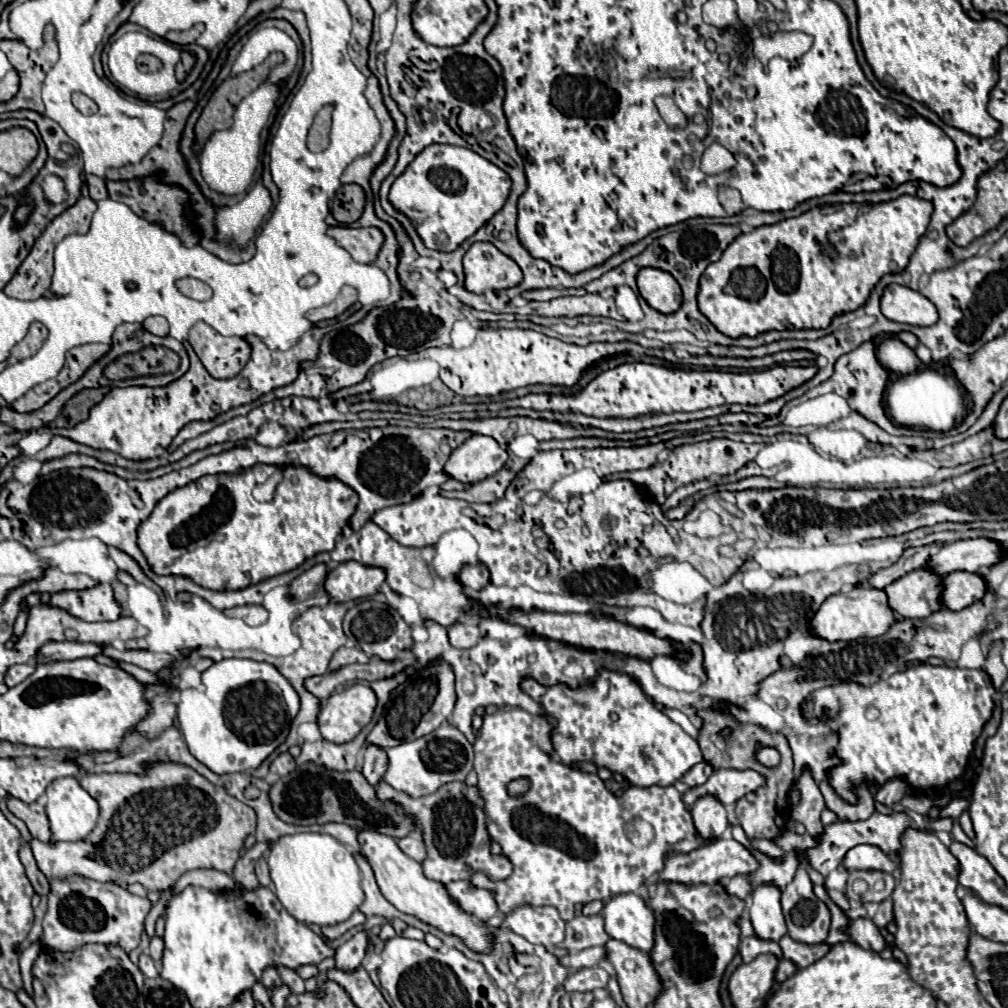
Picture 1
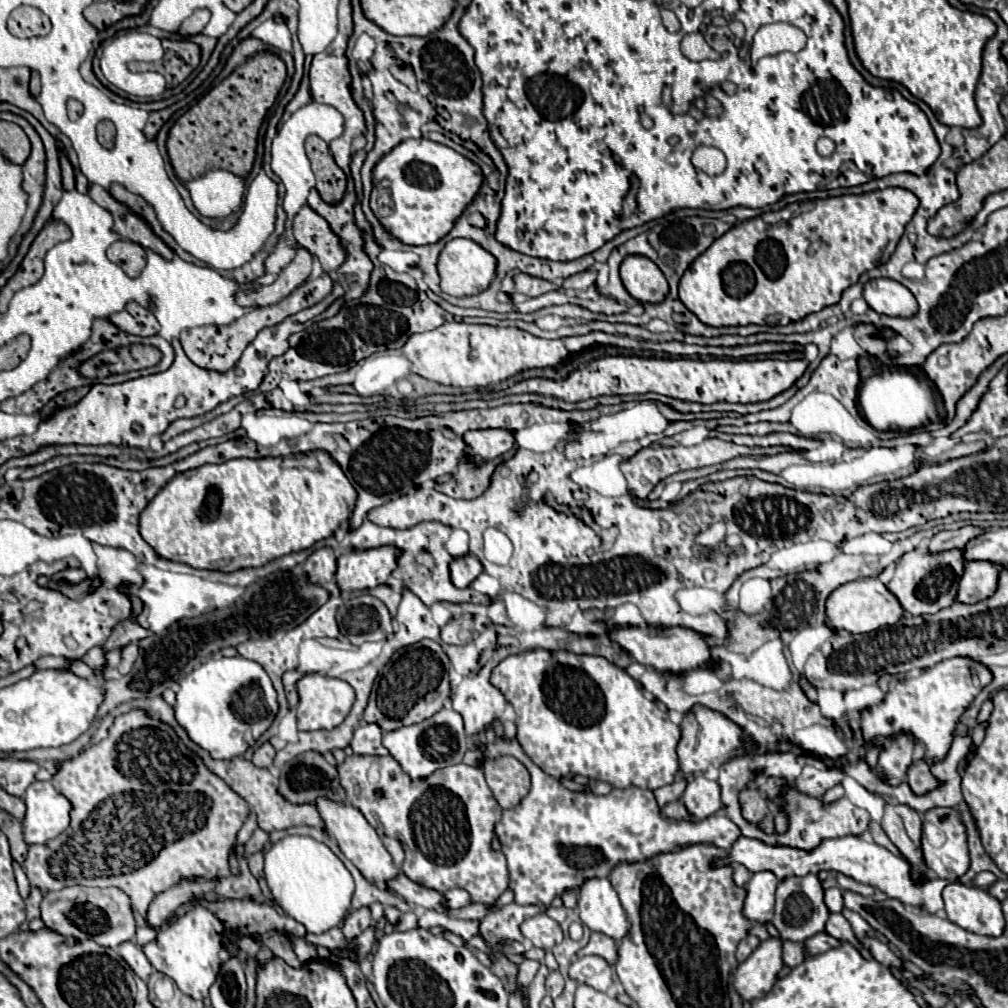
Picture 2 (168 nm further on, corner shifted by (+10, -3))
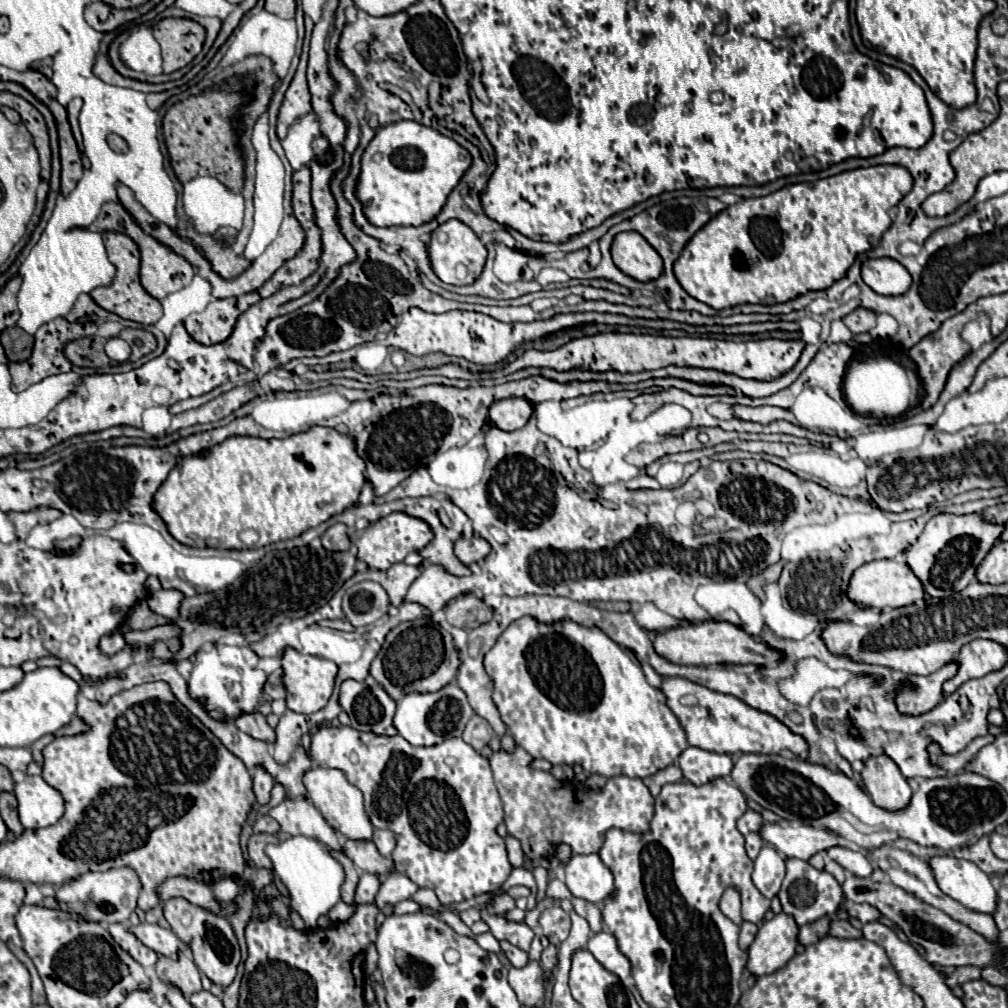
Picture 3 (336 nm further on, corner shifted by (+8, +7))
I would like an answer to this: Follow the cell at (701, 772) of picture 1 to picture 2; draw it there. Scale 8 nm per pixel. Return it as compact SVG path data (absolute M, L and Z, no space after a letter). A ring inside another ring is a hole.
M692 706L680 722L680 742L678 742L678 760L682 772L694 772L694 770L708 770L710 766L720 768L724 762L742 756L746 752L744 740L742 740L742 728L726 718L724 714L710 710L706 706Z

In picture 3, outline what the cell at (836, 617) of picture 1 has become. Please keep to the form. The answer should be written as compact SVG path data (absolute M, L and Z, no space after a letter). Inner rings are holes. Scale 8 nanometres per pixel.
M874 560L860 566L848 582L848 598L862 608L902 608L924 598L924 588L920 580L904 562L896 560Z

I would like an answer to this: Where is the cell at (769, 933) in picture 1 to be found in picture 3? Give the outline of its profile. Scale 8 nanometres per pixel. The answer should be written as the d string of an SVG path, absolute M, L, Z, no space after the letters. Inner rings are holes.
M764 846L758 854L758 858L754 860L752 880L754 880L756 888L766 898L772 900L780 890L782 878L784 878L784 858L772 846Z

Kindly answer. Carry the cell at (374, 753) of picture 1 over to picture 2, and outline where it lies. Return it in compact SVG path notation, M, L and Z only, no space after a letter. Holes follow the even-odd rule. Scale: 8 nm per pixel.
M360 720L354 728L354 736L350 742L356 754L372 754L372 756L386 756L388 750L382 746L382 728L378 724L370 724Z

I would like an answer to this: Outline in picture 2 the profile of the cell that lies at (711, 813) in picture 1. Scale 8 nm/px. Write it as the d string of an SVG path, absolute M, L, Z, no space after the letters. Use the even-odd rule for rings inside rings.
M694 776L686 784L682 800L690 814L694 814L698 820L704 820L722 808L720 784L704 776Z

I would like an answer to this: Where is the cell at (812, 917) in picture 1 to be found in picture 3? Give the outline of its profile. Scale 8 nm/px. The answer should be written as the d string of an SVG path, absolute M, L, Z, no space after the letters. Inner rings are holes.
M790 858L790 860L786 860L786 878L778 892L778 898L782 904L782 912L792 916L794 922L798 926L802 926L802 924L816 922L824 916L834 916L838 910L838 904L842 902L844 896L842 896L842 888L834 880L834 876L830 876L824 870L816 870L808 862Z

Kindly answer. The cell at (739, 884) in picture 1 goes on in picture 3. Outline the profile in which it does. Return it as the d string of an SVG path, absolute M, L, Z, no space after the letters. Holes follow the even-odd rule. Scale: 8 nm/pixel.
M750 832L750 834L746 836L746 854L748 854L750 860L754 860L754 858L758 856L758 852L760 852L762 846L764 846L764 844L762 844L762 840L760 840L760 836L758 836L756 832Z

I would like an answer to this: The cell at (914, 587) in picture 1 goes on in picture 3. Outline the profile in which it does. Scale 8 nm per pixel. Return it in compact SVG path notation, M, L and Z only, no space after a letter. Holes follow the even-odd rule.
M938 514L934 516L916 544L910 546L906 554L906 564L912 568L914 576L924 584L924 592L930 598L946 598L962 592L968 582L974 580L976 566L984 560L994 544L1000 542L1002 526L988 524L980 514L966 514L966 516L952 516L952 514ZM970 552L970 562L968 562Z

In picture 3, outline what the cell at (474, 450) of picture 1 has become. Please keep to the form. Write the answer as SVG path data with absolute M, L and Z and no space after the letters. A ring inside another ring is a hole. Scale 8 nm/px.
M508 398L508 400L498 400L488 408L488 424L492 428L500 428L504 432L514 432L522 428L530 414L532 414L532 404L528 404L524 398Z

